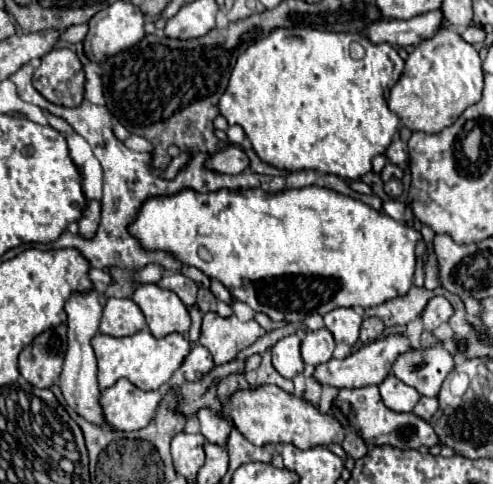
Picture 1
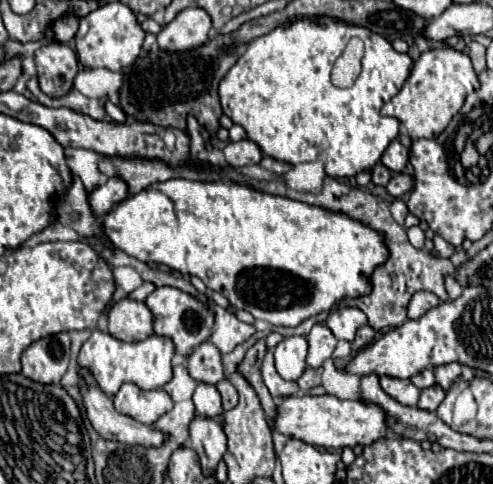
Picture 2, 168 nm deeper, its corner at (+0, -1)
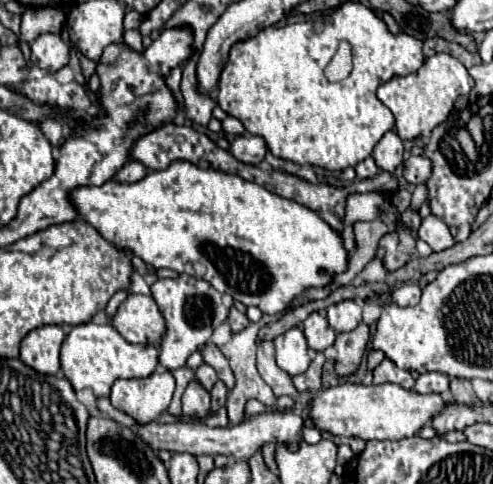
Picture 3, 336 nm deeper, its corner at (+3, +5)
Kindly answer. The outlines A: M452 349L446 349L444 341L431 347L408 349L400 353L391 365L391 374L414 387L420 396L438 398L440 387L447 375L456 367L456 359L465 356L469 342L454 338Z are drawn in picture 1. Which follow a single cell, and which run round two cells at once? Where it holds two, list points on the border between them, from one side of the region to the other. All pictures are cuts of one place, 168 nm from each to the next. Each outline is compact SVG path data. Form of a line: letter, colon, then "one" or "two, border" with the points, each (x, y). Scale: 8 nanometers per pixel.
A: one

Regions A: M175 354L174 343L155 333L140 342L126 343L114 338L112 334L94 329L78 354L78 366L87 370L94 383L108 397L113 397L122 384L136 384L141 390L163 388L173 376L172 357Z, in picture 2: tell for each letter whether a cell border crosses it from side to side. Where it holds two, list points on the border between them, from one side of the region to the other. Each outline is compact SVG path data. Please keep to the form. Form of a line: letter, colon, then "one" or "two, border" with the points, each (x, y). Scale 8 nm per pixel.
A: one

